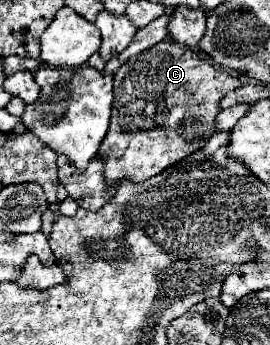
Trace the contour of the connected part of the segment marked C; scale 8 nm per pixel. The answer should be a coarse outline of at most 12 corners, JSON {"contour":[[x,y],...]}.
{"contour":[[163,41],[119,67],[105,179],[205,147],[243,81]]}

